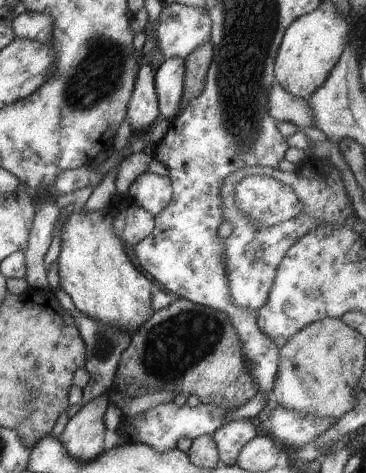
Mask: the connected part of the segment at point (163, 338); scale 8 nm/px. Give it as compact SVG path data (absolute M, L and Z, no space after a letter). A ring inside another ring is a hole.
M182 298L152 313L131 336L130 344L121 354L112 391L124 408L118 431L131 428L126 402L148 392L197 394L201 403L214 403L227 409L244 406L259 392L228 315Z

